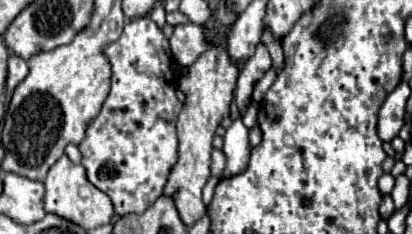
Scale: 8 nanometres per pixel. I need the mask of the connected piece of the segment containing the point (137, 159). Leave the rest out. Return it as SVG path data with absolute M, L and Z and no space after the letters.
M139 17L139 21L129 21L121 37L109 43L103 53L111 63L111 93L107 95L101 113L89 125L85 139L79 145L81 165L85 167L87 179L105 195L111 197L115 213L119 217L129 213L143 213L161 193L177 161L177 115L183 103L175 97L179 75L175 71L175 59L171 55L169 39L163 35L161 27L151 17Z

